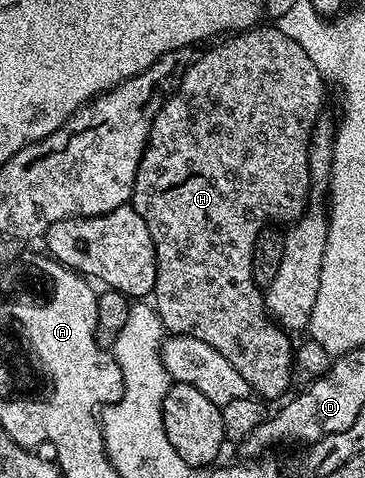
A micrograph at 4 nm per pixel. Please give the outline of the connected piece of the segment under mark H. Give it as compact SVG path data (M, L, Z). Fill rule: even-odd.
M275 25L250 27L248 31L234 34L232 37L226 38L221 42L225 41L226 43L221 43L218 47L213 47L210 51L203 52L193 64L188 64L188 66L185 67L184 79L177 84L172 94L166 98L165 104L159 109L159 113L153 118L153 131L149 134L149 143L145 146L145 152L143 153L141 164L137 170L131 205L137 210L139 217L143 217L143 221L147 221L147 229L151 233L151 241L155 245L155 253L157 254L157 280L153 286L152 294L154 296L157 295L157 299L155 298L155 306L161 318L161 324L165 327L166 332L174 335L195 335L208 345L214 346L235 369L239 369L239 373L246 379L247 385L256 392L262 400L270 401L269 399L277 398L277 400L280 400L282 396L286 394L284 391L288 389L289 379L291 381L291 376L294 374L294 344L289 344L289 341L286 341L287 335L273 335L273 331L241 331L241 291L249 291L249 283L253 280L251 271L252 255L249 253L249 239L256 239L257 234L269 224L288 224L290 221L296 219L307 206L307 200L309 198L309 138L313 135L313 128L316 127L319 116L324 112L321 110L325 107L325 86L327 86L327 80L319 69L315 69L315 61L311 61L311 57L307 57L307 52L304 51L303 45L291 41L291 37L287 37L287 33L283 33Z

